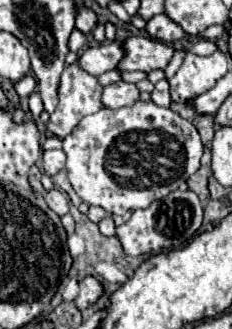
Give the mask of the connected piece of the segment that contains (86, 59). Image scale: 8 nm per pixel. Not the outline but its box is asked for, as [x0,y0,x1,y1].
[79,40,125,76]

